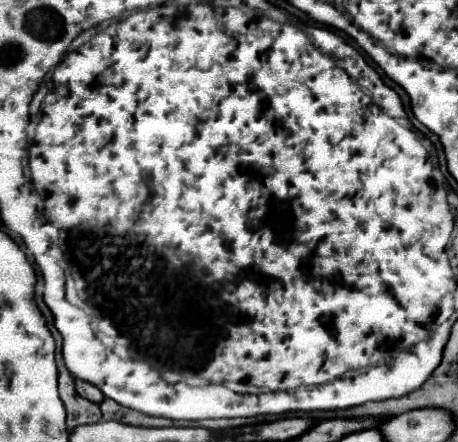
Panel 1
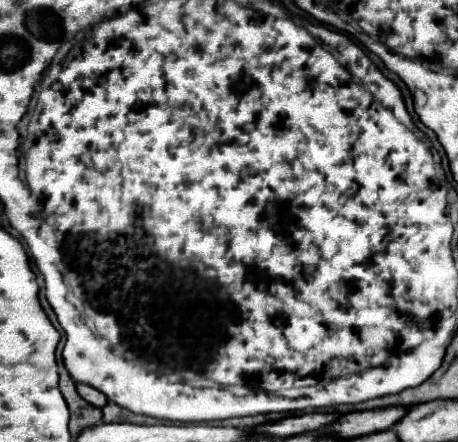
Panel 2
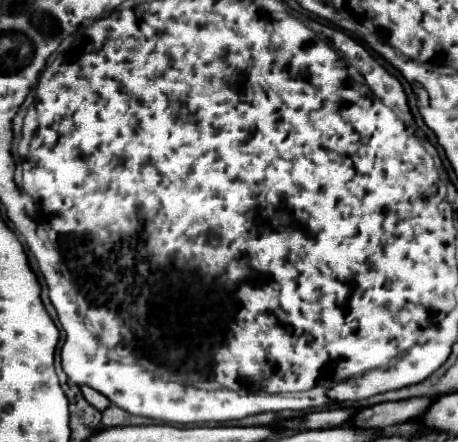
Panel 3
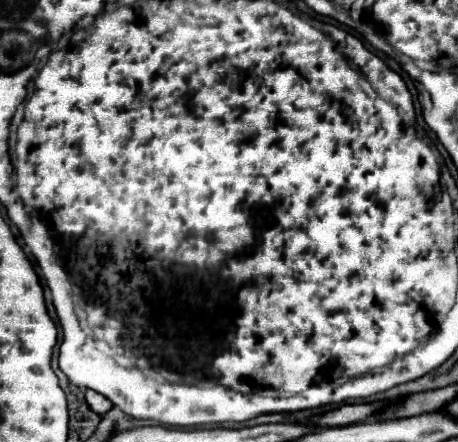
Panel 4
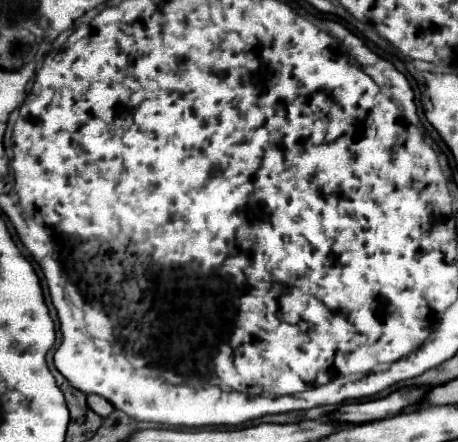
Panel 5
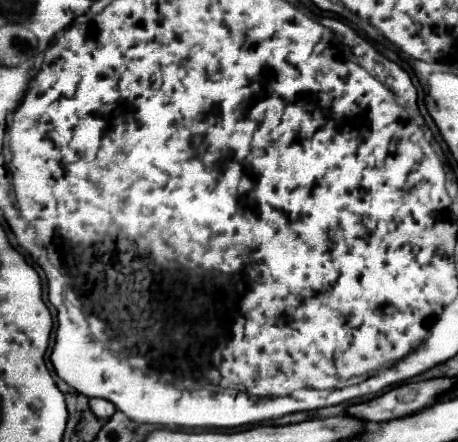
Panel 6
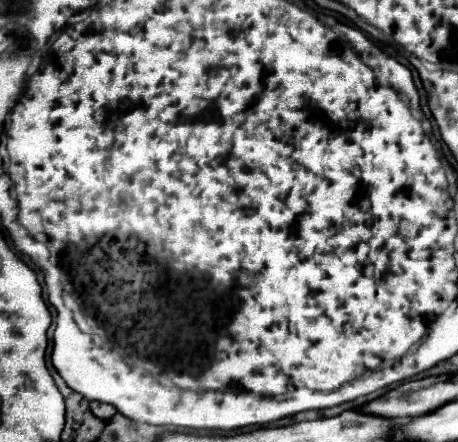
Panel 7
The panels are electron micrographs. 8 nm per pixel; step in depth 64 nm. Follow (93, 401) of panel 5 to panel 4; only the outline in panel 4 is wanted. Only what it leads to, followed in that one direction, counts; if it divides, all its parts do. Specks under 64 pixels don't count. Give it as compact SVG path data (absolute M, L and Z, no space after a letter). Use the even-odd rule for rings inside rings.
M86 390L86 402L88 406L96 412L96 414L106 414L112 408L112 402L108 398L104 398L102 394L96 394L94 390Z

